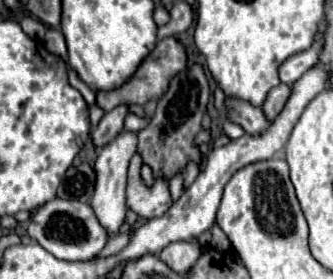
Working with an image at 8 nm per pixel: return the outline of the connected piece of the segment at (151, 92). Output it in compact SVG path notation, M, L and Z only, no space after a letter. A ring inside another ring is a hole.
M167 37L163 41L157 41L153 53L143 61L143 65L131 77L131 81L127 81L123 87L117 87L113 91L101 91L101 93L97 93L97 105L103 111L111 111L111 109L119 107L121 103L145 105L151 99L161 99L161 95L167 91L173 75L185 71L185 67L187 67L187 53L185 53L183 43L177 37ZM175 61L177 61L177 67L175 67Z

